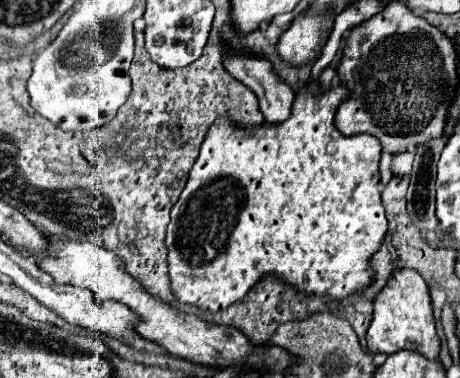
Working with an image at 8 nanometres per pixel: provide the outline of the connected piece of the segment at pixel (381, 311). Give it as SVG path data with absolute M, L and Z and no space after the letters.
M396 267L392 277L382 287L382 291L374 299L372 323L368 327L368 349L372 353L396 353L406 349L414 349L428 359L436 359L440 351L440 341L436 335L436 323L432 317L432 301L426 287L426 281L414 271L406 267Z

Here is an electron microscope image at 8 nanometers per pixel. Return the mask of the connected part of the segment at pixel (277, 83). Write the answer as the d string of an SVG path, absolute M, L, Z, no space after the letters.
M224 47L224 69L234 77L238 79L240 83L244 83L248 89L254 91L254 95L258 97L258 103L260 103L260 111L264 115L264 119L268 123L282 123L286 117L290 117L290 109L292 109L292 101L294 101L294 91L288 83L284 83L274 71L272 71L272 63L270 59L262 57L262 55L254 55L254 53L248 53L244 49L236 51L236 49L230 49L230 47Z

